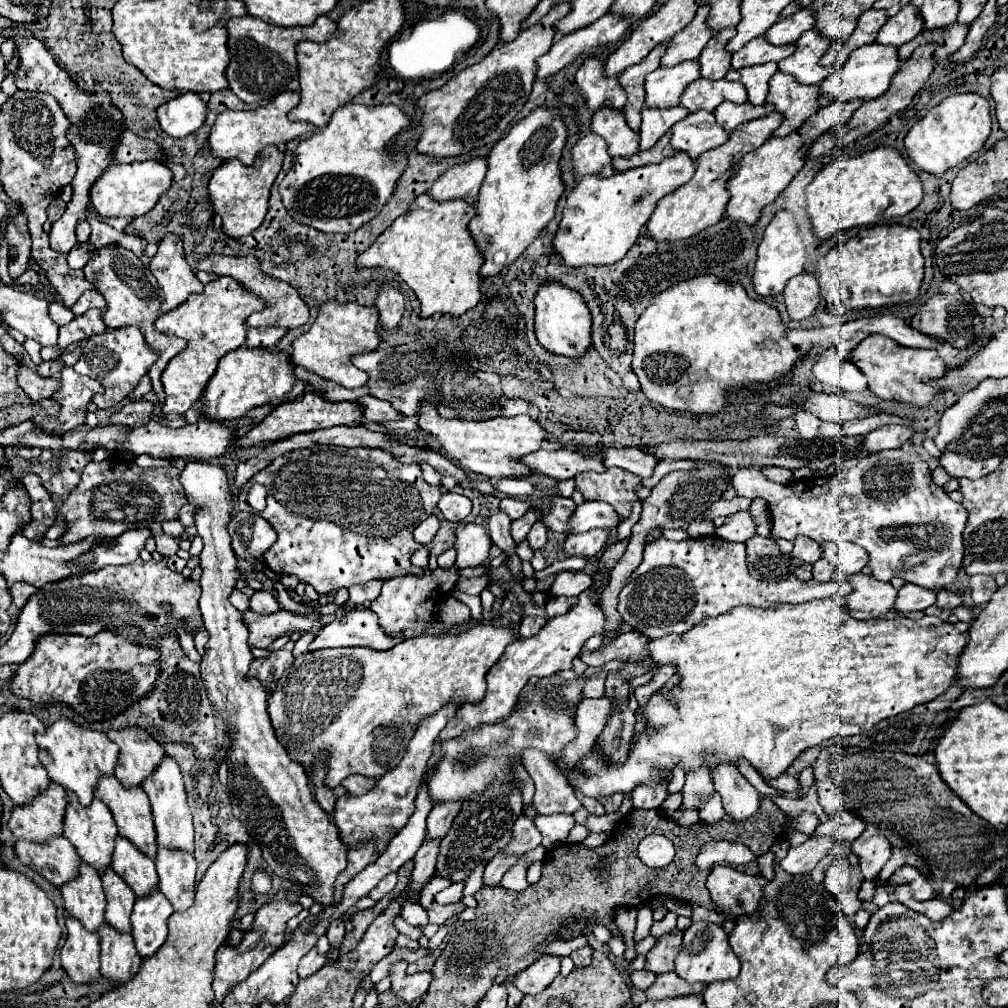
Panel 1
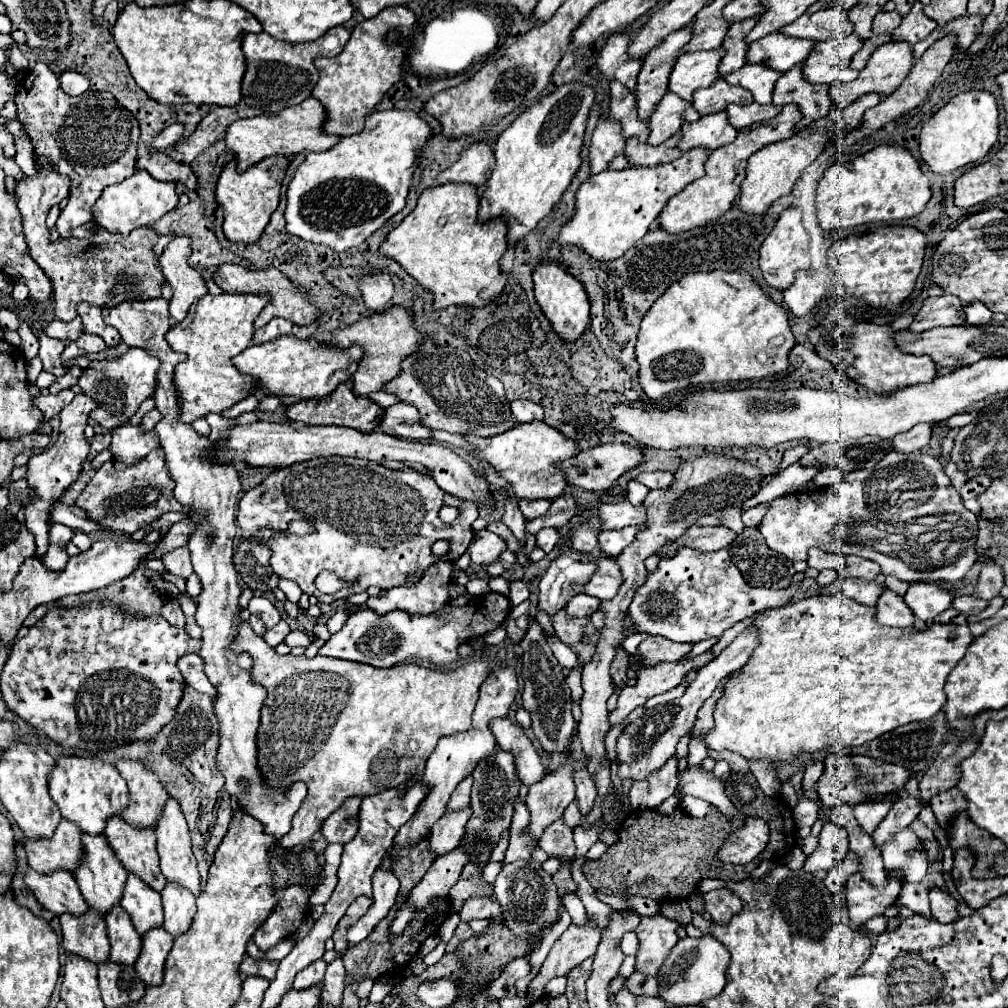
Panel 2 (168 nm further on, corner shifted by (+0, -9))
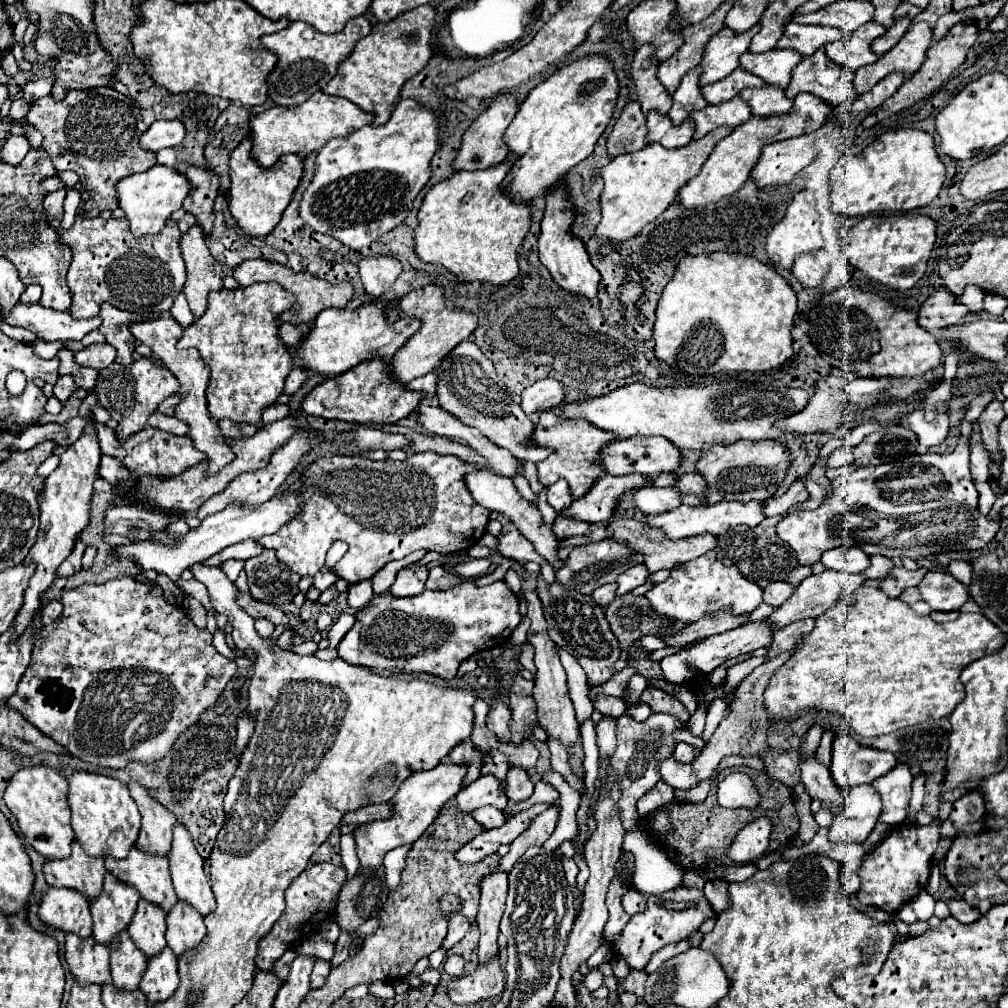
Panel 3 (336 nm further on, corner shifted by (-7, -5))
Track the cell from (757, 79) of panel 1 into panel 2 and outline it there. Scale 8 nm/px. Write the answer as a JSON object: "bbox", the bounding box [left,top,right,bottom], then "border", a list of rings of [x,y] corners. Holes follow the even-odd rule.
{"bbox":[726,65,782,105],"border":[[[744,65],[742,69],[726,75],[726,81],[730,85],[740,85],[744,89],[748,89],[754,95],[754,101],[760,105],[768,105],[772,101],[772,89],[776,79],[782,73],[770,69],[770,67],[762,67],[762,65]]]}

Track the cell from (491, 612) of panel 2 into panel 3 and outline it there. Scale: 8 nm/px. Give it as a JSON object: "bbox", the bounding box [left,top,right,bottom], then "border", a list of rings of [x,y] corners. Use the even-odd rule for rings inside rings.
{"bbox":[339,579,521,681],"border":[[[465,579],[447,591],[423,591],[415,597],[395,597],[391,593],[375,595],[369,605],[357,611],[355,625],[339,643],[339,657],[353,665],[363,665],[391,673],[431,673],[445,681],[457,675],[461,661],[491,647],[501,647],[509,641],[513,629],[521,623],[517,609],[519,601],[505,581],[495,581],[489,587],[479,587],[475,579]]]}

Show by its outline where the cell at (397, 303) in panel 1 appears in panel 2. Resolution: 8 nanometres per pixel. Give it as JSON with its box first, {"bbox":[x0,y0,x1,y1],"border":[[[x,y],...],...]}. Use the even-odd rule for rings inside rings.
{"bbox":[360,273,394,313],"border":[[[376,273],[376,275],[366,275],[360,279],[360,291],[366,307],[374,313],[384,313],[388,307],[392,307],[392,295],[394,295],[394,285],[388,273]]]}

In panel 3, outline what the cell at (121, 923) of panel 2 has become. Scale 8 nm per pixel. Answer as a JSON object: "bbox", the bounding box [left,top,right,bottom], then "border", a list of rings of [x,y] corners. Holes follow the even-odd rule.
{"bbox":[109,931,147,991],"border":[[[121,931],[109,945],[111,951],[111,975],[113,985],[123,991],[133,991],[139,987],[139,981],[145,973],[147,959],[135,947],[127,931]]]}

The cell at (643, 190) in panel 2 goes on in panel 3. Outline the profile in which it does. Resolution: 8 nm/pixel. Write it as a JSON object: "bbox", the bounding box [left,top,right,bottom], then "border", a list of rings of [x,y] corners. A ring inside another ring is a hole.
{"bbox":[597,127,731,241],"border":[[[717,127],[711,131],[711,135],[693,139],[689,145],[679,149],[665,149],[661,143],[647,143],[635,153],[625,153],[611,159],[611,163],[601,169],[605,187],[601,193],[603,219],[597,225],[597,235],[613,241],[627,241],[635,237],[647,223],[655,221],[675,201],[679,189],[699,173],[699,167],[707,161],[717,141],[729,133],[731,127]]]}

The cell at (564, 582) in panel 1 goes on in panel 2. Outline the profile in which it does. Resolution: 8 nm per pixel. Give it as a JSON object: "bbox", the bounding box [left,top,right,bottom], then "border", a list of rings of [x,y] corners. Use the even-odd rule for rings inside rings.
{"bbox":[584,557,622,599],"border":[[[600,557],[596,559],[596,571],[592,575],[592,579],[588,579],[588,583],[584,585],[584,595],[590,597],[598,597],[598,599],[612,599],[622,583],[620,577],[620,569],[616,565],[614,559],[608,557]]]}

